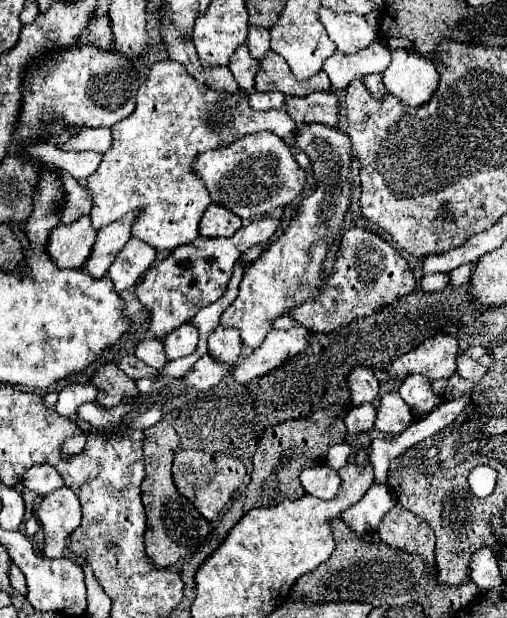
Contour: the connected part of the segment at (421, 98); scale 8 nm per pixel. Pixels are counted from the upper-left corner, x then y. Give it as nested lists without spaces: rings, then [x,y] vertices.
[[[393,50],[393,60],[383,72],[385,86],[405,106],[423,106],[429,102],[439,84],[437,68],[405,50]]]

